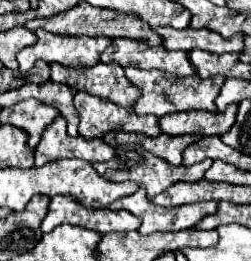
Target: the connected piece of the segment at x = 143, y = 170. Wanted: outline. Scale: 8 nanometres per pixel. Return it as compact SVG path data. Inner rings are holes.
M129 143L125 147L117 147L115 157L111 161L95 163L93 167L99 175L107 175L107 179L111 179L111 181L135 181L135 183L139 183L143 189L147 189L147 197L153 199L155 195L159 195L161 191L165 191L167 187L171 187L177 181L187 181L187 183L199 181L205 175L205 171L211 167L211 163L213 163L211 159L205 159L205 161L195 163L191 167L185 167L185 165L171 167L171 163L151 155L149 151L143 151L143 147L137 147L137 143Z

